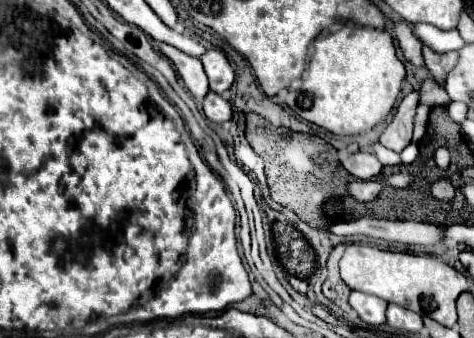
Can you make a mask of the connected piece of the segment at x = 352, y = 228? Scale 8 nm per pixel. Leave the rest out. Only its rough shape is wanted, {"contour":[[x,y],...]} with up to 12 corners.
{"contour":[[361,217],[329,227],[335,235],[367,235],[433,245],[439,229],[419,221]]}

